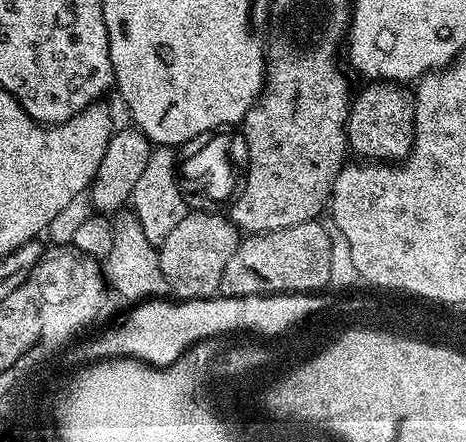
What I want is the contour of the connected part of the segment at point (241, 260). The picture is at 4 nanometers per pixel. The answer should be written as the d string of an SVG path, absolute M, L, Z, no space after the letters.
M318 220L297 223L272 233L247 235L221 275L219 293L225 297L258 297L273 293L309 293L329 282L331 233Z

